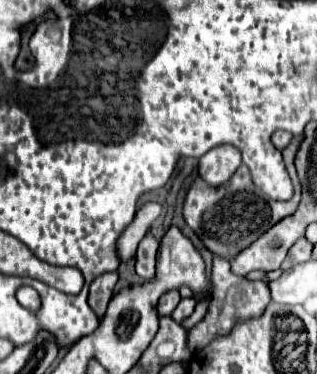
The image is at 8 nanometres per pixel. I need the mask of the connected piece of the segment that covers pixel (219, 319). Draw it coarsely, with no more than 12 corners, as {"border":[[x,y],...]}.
{"border":[[213,260],[207,314],[189,330],[189,350],[203,350],[239,318],[271,302],[267,282]]}

